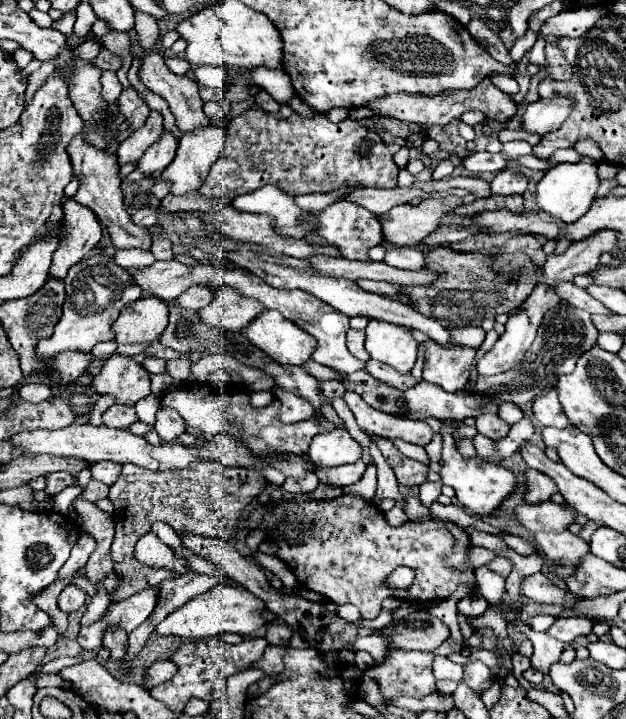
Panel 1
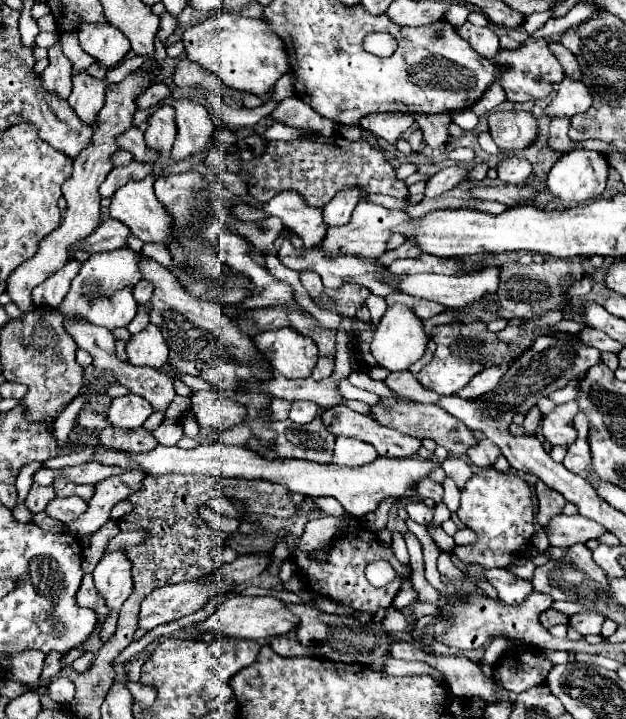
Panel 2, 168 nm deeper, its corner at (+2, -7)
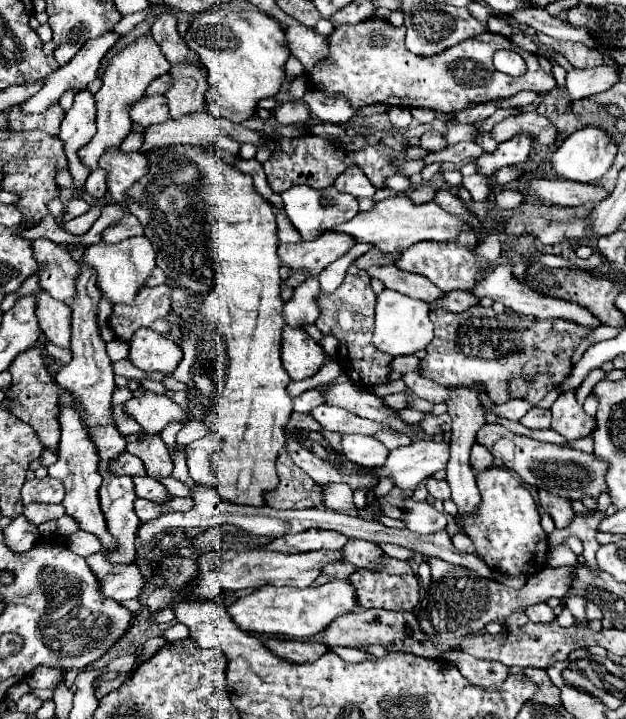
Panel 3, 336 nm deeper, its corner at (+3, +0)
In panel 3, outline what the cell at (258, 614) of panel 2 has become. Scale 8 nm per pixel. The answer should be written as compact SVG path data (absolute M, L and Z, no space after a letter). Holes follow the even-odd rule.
M333 579L321 587L261 587L253 593L235 599L227 611L231 619L243 631L253 631L251 635L277 635L289 639L311 639L313 635L321 633L335 617L345 615L357 603L355 589L347 579Z

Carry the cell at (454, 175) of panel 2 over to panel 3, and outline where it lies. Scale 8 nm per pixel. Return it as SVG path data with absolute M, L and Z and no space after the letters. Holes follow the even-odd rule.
M427 183L427 185L421 185L421 187L413 189L413 191L409 193L409 197L411 197L413 201L417 201L417 203L427 203L427 201L431 201L431 199L435 197L435 191L437 191L437 187L435 187L433 183Z

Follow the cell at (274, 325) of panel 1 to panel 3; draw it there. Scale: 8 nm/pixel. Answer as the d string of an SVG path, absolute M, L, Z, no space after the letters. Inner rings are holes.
M289 325L283 327L281 341L281 359L283 367L291 379L307 379L319 371L325 361L323 349L309 337L305 329L293 329Z

